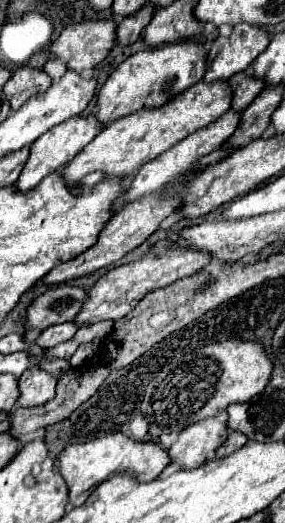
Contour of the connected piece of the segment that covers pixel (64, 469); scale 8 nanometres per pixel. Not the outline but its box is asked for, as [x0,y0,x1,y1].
[58,434,170,506]

